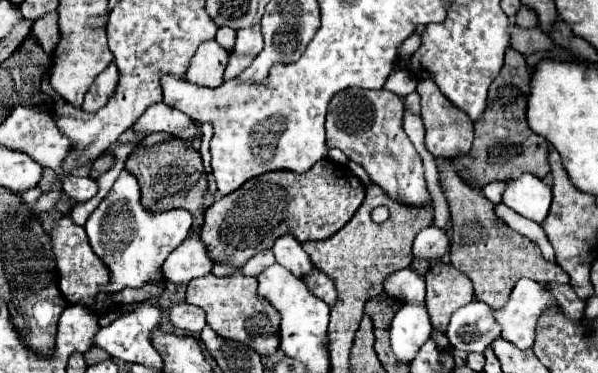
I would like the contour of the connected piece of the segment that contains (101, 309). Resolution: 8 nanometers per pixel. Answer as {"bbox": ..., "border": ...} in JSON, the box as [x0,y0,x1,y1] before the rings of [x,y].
{"bbox":[51,215,165,315],"border":[[[63,215],[59,221],[55,221],[53,229],[51,229],[51,245],[53,245],[53,255],[55,255],[55,263],[57,263],[57,273],[59,273],[59,289],[65,295],[65,299],[69,301],[69,305],[83,305],[89,311],[93,311],[95,315],[105,315],[109,311],[121,309],[123,305],[133,305],[133,303],[141,303],[149,297],[161,297],[161,293],[165,291],[165,283],[153,281],[153,283],[145,283],[139,289],[131,289],[125,287],[117,293],[107,293],[107,285],[111,283],[111,273],[107,269],[107,265],[101,263],[101,259],[93,253],[85,229],[77,223],[73,223],[71,215]]]}

